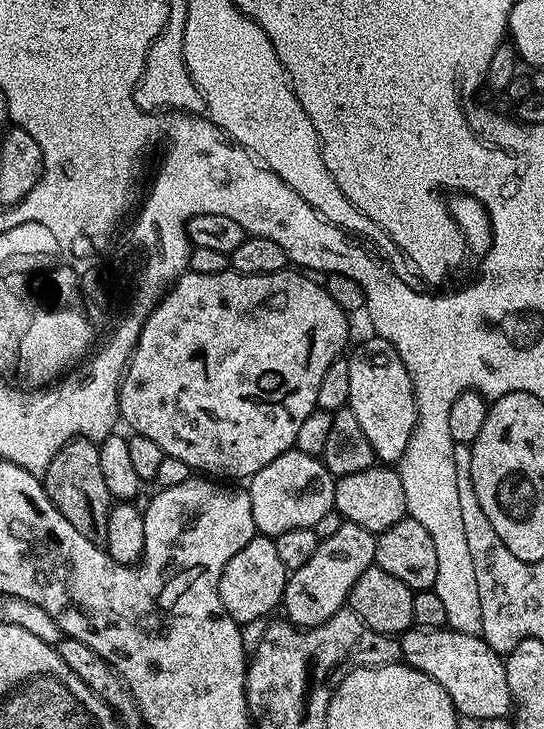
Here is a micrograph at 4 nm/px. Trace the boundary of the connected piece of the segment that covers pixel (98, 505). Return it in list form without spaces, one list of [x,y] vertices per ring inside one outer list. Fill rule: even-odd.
[[[77,438],[68,440],[44,471],[42,483],[50,502],[58,506],[58,514],[78,530],[78,534],[90,538],[90,542],[103,545],[106,538],[106,518],[110,516],[114,498],[110,490],[106,490],[106,482],[102,478],[102,458],[100,445],[94,440]]]

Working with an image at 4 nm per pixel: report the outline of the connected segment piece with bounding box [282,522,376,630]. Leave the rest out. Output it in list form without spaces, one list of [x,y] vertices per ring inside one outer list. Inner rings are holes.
[[[340,522],[340,525],[336,528],[336,532],[330,533],[328,537],[325,535],[321,539],[318,550],[314,550],[310,562],[306,562],[306,566],[298,566],[298,570],[290,573],[282,601],[282,612],[288,615],[285,616],[287,623],[303,630],[326,622],[335,612],[341,611],[347,605],[348,595],[354,586],[354,582],[358,582],[358,578],[362,578],[365,570],[373,567],[375,562],[376,536],[374,533],[357,524]]]

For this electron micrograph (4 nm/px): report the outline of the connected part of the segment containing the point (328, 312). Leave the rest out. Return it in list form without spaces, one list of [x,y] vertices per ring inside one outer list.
[[[188,270],[177,275],[156,308],[146,318],[128,368],[120,379],[120,420],[128,423],[135,435],[150,438],[150,442],[154,442],[166,456],[182,458],[182,462],[189,464],[197,473],[207,474],[212,478],[227,478],[232,482],[247,481],[254,474],[258,474],[262,466],[274,462],[278,454],[289,452],[296,443],[302,421],[317,411],[318,386],[322,383],[322,377],[326,375],[326,369],[330,367],[330,362],[341,359],[343,352],[340,351],[344,347],[345,349],[349,347],[348,320],[350,320],[349,313],[342,311],[338,302],[330,298],[323,283],[316,281],[315,284],[310,277],[292,271],[242,274],[229,270],[218,274],[198,274]]]

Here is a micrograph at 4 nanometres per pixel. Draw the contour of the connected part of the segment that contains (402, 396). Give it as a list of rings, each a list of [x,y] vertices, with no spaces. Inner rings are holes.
[[[378,334],[369,335],[369,340],[364,340],[356,349],[351,349],[352,356],[347,357],[350,366],[350,398],[348,409],[358,418],[366,439],[374,450],[377,461],[399,462],[406,450],[406,442],[416,425],[416,387],[410,382],[410,374],[390,341],[382,339]]]

